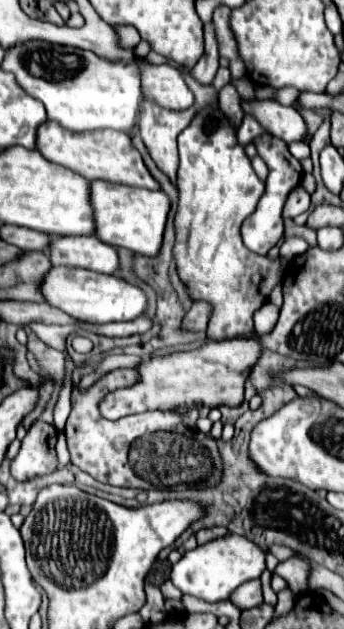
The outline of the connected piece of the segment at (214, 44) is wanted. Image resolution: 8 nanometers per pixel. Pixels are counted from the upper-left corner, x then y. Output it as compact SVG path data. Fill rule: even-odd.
M205 23L203 29L205 29L205 53L197 61L197 65L191 69L191 73L203 85L211 85L211 81L219 69L219 41L217 41L213 23Z

